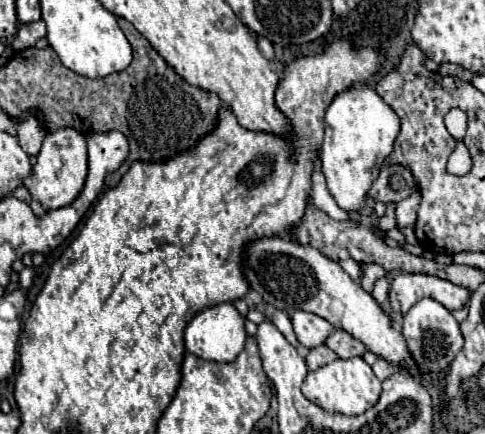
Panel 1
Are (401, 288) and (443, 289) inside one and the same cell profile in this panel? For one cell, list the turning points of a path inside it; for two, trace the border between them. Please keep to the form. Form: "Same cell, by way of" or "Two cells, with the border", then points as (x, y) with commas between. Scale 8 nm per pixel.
Same cell, by way of (422, 282)

